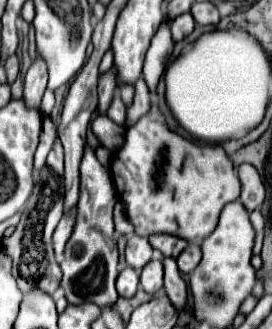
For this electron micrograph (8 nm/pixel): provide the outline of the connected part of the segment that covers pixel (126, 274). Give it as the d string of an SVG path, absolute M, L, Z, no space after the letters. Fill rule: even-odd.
M132 267L122 269L116 279L116 289L120 297L134 297L134 293L138 291L138 273Z

